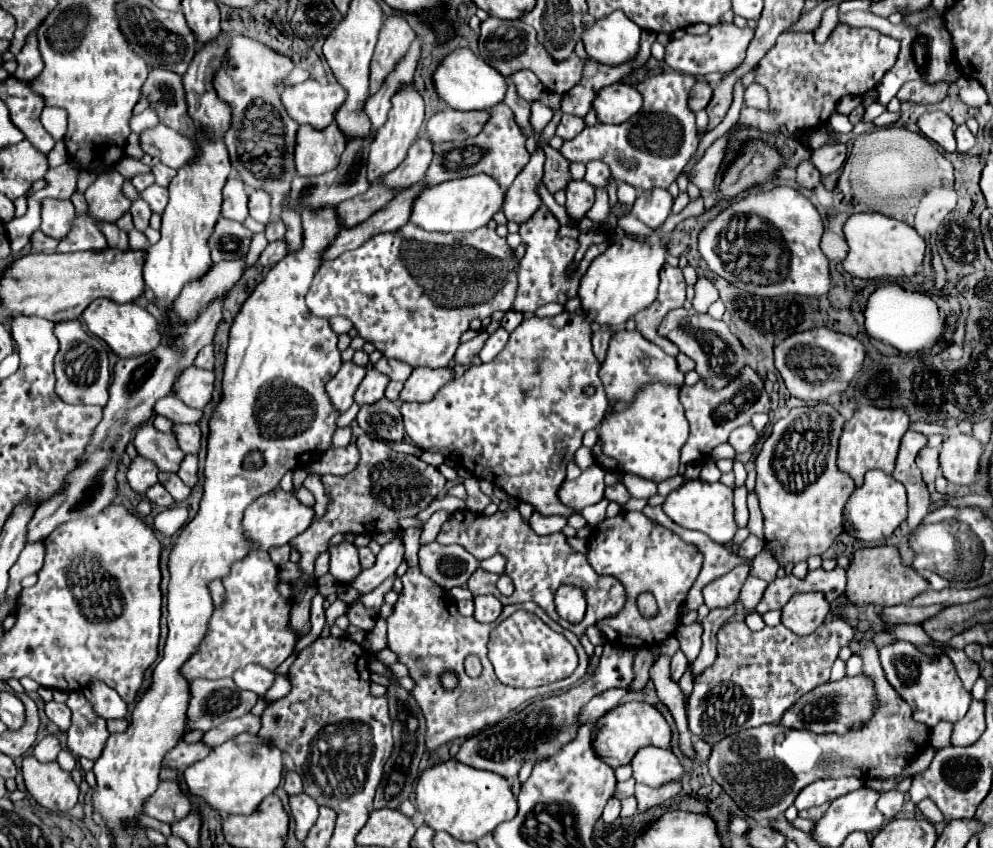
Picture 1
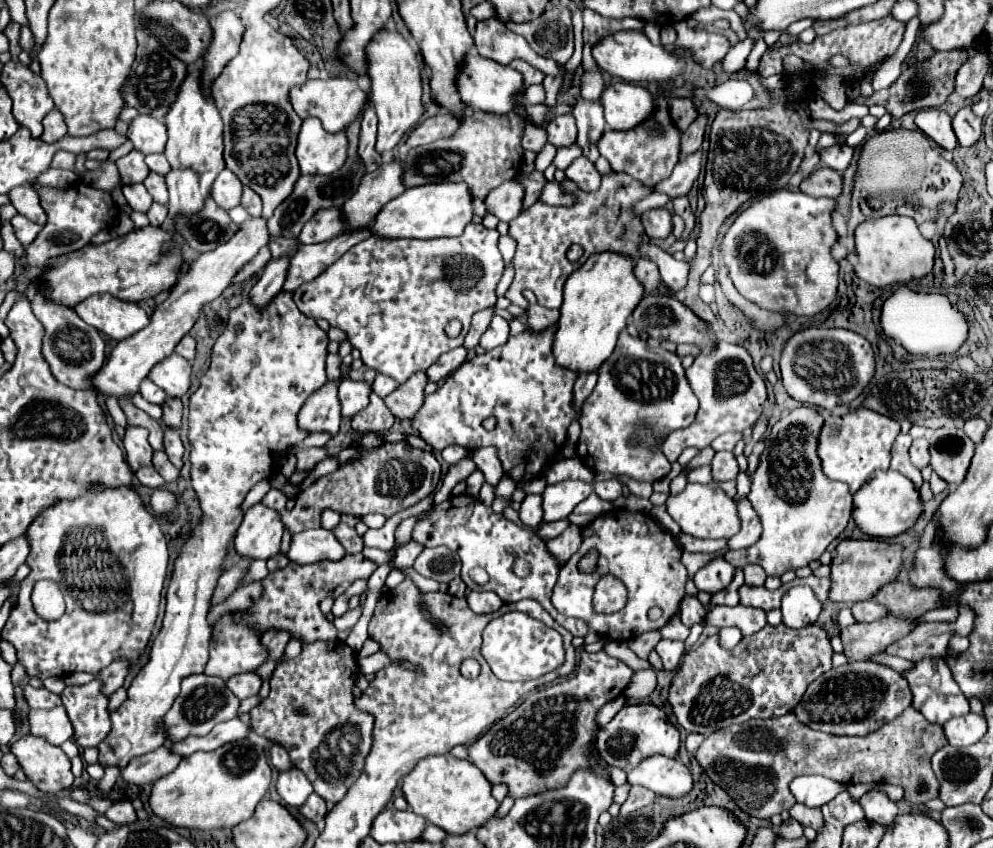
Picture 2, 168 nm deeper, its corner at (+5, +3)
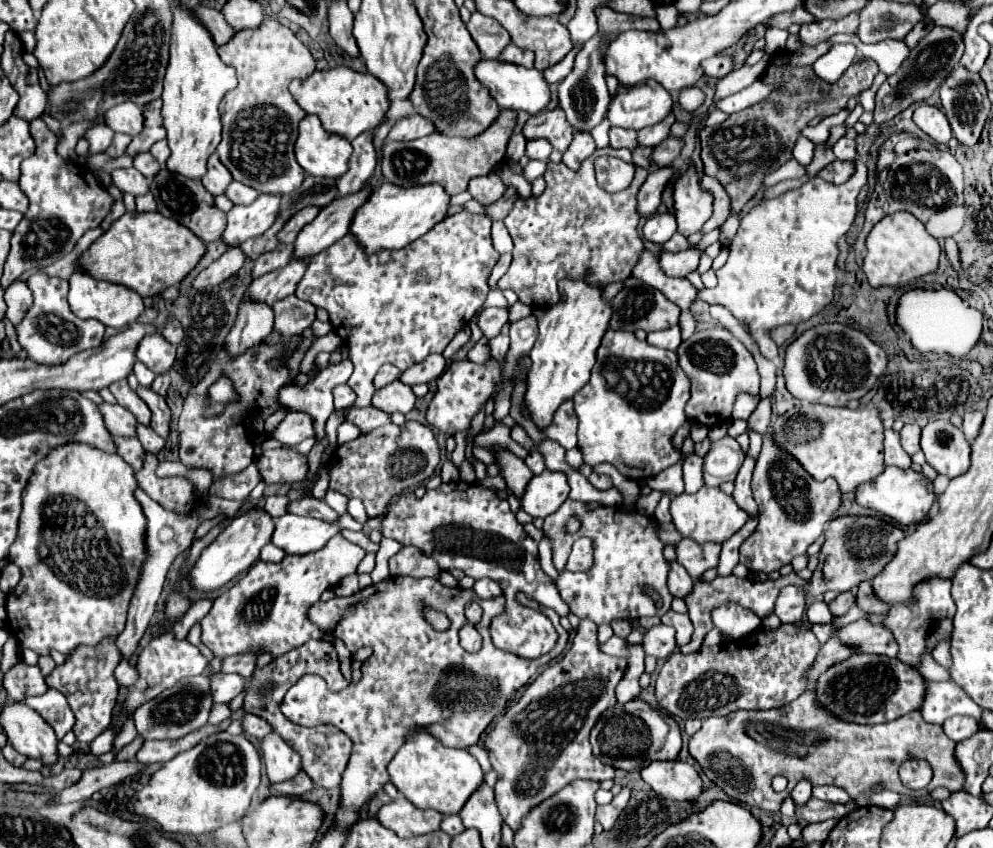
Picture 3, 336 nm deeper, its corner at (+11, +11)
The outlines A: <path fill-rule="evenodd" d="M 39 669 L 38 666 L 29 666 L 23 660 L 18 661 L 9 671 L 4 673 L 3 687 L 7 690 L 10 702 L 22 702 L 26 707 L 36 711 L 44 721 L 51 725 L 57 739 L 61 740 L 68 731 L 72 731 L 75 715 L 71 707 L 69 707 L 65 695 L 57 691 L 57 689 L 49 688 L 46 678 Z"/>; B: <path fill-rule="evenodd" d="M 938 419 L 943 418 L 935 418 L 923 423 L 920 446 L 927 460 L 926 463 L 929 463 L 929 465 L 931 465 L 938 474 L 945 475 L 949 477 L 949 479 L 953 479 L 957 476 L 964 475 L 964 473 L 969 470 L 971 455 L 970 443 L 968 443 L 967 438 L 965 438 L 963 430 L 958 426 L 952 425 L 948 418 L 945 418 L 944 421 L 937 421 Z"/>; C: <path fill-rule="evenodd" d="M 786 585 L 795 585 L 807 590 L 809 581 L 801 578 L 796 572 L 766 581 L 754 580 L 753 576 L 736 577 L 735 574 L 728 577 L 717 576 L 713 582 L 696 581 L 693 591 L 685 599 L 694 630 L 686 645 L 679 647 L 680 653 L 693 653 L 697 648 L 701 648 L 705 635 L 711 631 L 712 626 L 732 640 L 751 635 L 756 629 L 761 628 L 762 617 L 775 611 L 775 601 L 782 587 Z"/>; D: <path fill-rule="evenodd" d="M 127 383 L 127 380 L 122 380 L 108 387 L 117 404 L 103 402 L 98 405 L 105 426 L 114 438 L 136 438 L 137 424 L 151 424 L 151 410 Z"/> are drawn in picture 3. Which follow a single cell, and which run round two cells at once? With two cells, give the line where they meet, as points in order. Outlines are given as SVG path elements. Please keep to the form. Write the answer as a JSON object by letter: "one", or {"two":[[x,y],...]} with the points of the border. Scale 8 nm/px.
{"A":{"two":[[49,688],[43,694],[29,696],[22,702]]},"B":"one","C":{"two":[[761,618],[738,602],[725,600],[711,610],[709,615],[711,626]]},"D":{"two":[[117,404],[126,408],[138,423]]}}

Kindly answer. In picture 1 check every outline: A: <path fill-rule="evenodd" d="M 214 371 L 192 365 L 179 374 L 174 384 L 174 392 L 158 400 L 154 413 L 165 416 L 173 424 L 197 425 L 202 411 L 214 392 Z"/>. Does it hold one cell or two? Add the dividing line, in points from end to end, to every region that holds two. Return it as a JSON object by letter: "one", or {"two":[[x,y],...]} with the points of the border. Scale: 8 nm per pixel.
{"A":{"two":[[174,392],[186,405],[202,410]]}}

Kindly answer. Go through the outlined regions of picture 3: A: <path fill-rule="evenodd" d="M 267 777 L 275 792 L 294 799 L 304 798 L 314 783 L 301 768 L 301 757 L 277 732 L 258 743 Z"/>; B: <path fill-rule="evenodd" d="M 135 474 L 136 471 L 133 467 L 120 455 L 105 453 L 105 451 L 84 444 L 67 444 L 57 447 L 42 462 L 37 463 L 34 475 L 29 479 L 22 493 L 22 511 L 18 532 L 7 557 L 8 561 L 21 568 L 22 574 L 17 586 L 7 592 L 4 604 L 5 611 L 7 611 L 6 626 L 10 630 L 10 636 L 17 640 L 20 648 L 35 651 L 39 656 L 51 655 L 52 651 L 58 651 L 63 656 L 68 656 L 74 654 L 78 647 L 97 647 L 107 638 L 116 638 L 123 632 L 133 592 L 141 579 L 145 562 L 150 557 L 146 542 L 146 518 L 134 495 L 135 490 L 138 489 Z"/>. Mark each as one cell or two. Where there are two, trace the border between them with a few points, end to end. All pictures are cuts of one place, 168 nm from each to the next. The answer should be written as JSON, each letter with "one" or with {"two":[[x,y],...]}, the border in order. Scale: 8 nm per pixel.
{"A":{"two":[[302,770],[293,778],[272,784]]},"B":"one"}

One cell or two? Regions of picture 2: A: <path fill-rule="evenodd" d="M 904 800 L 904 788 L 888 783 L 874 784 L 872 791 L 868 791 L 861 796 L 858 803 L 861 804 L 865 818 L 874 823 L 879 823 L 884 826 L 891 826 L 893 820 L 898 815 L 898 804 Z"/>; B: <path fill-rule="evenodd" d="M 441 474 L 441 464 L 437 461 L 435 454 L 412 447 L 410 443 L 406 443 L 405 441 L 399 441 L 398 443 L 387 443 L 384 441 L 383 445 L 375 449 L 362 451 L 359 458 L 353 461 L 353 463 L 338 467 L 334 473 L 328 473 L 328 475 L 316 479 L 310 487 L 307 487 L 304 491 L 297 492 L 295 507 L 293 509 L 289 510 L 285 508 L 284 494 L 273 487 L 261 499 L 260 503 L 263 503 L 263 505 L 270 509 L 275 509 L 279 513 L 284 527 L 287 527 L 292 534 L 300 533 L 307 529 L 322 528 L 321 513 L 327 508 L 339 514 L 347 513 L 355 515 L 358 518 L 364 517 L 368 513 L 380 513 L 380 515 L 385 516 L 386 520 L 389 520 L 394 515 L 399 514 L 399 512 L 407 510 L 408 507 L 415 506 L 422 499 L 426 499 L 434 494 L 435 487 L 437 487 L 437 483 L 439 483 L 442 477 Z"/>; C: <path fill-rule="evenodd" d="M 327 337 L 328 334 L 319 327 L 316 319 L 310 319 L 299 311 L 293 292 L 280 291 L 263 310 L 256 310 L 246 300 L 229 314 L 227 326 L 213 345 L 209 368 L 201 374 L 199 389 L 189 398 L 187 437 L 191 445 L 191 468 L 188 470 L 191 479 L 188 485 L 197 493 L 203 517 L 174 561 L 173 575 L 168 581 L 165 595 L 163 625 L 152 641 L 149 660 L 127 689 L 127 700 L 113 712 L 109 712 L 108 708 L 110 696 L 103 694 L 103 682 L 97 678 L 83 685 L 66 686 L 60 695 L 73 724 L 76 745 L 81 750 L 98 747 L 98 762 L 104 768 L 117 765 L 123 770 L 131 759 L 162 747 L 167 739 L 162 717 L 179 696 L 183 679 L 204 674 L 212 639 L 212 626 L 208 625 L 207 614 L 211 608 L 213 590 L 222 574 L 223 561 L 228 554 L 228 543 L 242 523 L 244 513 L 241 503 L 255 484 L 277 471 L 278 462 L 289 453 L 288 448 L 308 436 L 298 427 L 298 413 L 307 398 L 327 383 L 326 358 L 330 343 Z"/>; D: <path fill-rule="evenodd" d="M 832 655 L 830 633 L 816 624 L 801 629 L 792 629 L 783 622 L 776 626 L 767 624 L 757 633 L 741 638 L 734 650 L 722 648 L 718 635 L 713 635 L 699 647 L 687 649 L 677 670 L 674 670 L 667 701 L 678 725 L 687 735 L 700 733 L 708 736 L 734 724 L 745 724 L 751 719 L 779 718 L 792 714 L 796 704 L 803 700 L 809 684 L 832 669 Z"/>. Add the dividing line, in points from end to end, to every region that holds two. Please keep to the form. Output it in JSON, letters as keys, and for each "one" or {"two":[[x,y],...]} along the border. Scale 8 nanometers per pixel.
{"A":{"two":[[872,790],[884,792],[896,803]]},"B":"one","C":{"two":[[110,712],[110,731],[98,746]]},"D":"one"}

